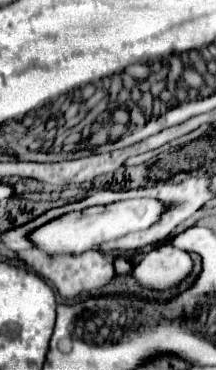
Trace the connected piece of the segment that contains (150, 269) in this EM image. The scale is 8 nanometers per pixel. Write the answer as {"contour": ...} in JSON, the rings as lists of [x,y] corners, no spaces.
{"contour":[[[160,245],[144,255],[144,259],[132,269],[132,275],[142,287],[168,289],[178,285],[192,271],[192,259],[178,247]]]}

